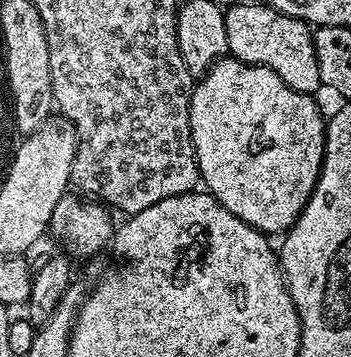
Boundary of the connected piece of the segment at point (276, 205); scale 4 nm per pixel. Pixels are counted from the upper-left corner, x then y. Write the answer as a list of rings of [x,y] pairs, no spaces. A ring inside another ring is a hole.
[[[232,57],[221,59],[207,74],[196,80],[191,97],[191,137],[195,145],[197,173],[200,182],[203,184],[204,190],[220,201],[223,209],[235,213],[235,217],[239,217],[239,221],[251,225],[255,230],[264,231],[266,236],[274,237],[273,235],[277,234],[280,236],[297,222],[297,218],[301,216],[301,211],[307,205],[317,184],[325,156],[325,124],[327,122],[326,116],[324,114],[321,116],[321,107],[316,103],[317,101],[314,96],[304,95],[291,89],[291,85],[287,85],[287,81],[283,81],[283,77],[279,77],[279,73],[266,67],[256,67],[250,63],[244,63]]]

